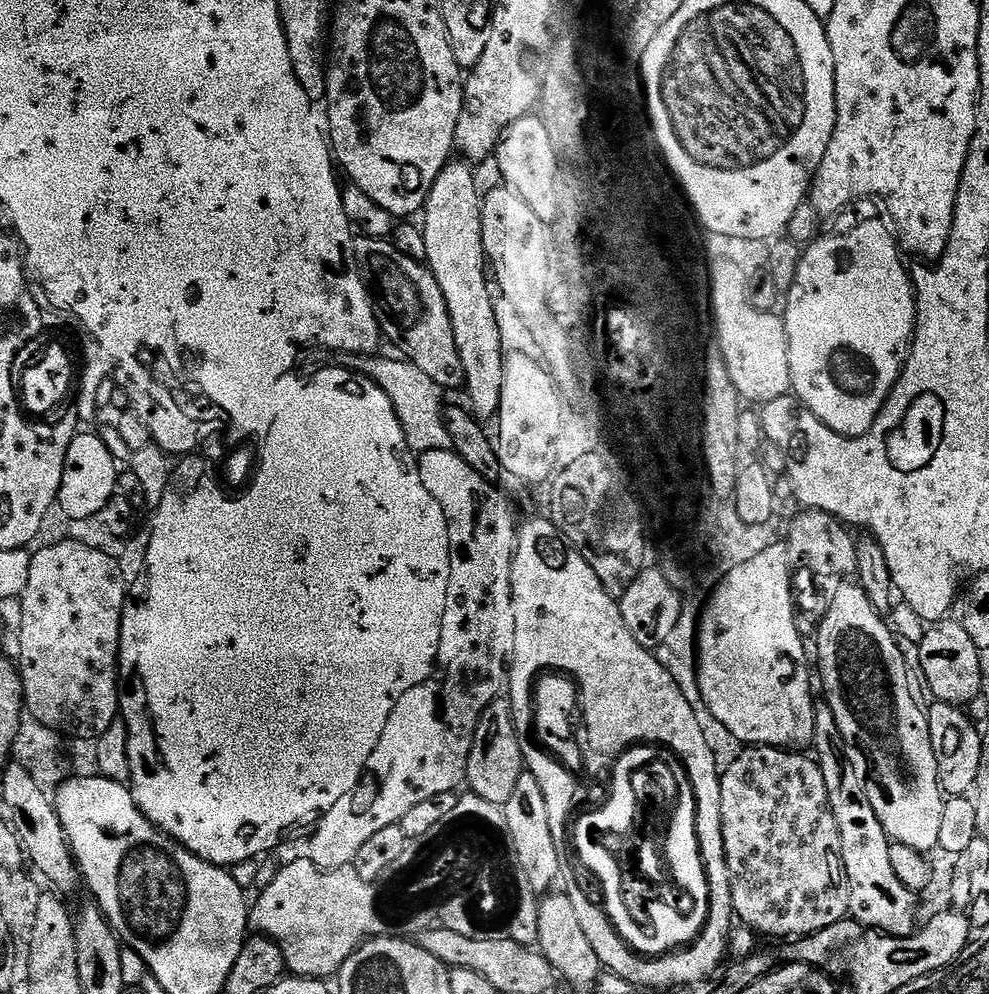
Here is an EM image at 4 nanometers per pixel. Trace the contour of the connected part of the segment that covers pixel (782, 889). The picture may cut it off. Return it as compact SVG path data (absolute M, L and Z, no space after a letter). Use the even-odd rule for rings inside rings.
M748 746L743 751L744 753L728 769L723 769L720 777L724 849L730 870L732 910L735 919L741 925L751 928L761 937L788 936L784 938L799 938L812 936L818 930L826 930L826 926L834 926L839 920L845 919L849 915L848 907L850 906L850 886L847 882L847 871L843 868L842 845L839 842L838 825L834 820L834 814L831 813L830 802L827 800L826 782L823 781L822 770L811 755L801 754L796 750L785 750L775 746Z

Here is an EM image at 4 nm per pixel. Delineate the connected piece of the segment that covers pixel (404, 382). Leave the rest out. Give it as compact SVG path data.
M337 352L335 367L349 372L360 372L370 378L390 398L394 410L398 414L398 422L402 422L402 430L406 434L406 442L412 451L419 454L430 450L449 450L452 447L450 430L444 416L445 389L441 388L430 374L418 370L410 361L403 358L383 360L383 355L362 356L359 352Z

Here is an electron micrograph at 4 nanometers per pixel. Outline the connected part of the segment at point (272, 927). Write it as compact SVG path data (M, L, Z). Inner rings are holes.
M300 858L300 860L294 861L293 864L286 865L285 868L282 869L281 872L278 873L277 876L265 886L264 893L262 893L257 900L254 900L254 903L250 908L250 924L257 933L267 936L269 940L274 940L280 945L280 949L284 952L284 962L289 973L297 976L329 978L328 976L334 975L335 972L338 971L339 968L351 958L352 951L354 951L356 947L357 951L357 949L359 949L361 945L363 945L365 941L371 937L371 931L374 927L376 927L373 908L370 907L371 889L372 888L370 885L364 887L364 882L362 882L362 878L358 878L358 870L354 866L325 870L323 868L319 868L318 866L314 866L306 858Z

